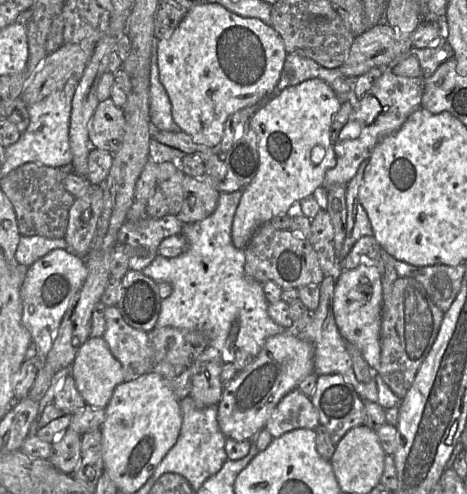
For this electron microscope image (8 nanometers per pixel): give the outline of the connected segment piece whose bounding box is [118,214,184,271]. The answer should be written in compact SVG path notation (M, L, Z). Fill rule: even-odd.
M166 214L161 218L146 217L135 222L126 221L119 230L118 242L127 244L133 247L136 251L134 257L129 260L129 270L142 271L146 268L158 254L158 247L165 239L173 235L181 234L184 223L182 223L177 216Z

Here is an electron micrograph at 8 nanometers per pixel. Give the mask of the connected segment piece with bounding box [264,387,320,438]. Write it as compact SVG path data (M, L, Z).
M297 387L280 400L264 428L273 438L278 438L295 429L315 430L319 424L318 413L311 399Z

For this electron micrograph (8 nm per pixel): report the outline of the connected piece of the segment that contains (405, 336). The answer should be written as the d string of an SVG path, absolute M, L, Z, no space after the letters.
M398 277L389 294L383 295L381 359L377 370L383 381L402 400L410 389L420 365L429 354L444 318L422 284L414 278Z

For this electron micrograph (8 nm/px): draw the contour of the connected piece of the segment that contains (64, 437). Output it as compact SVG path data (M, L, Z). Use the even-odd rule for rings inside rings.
M69 428L60 435L49 458L57 470L67 475L75 471L81 461L81 442L82 436Z

